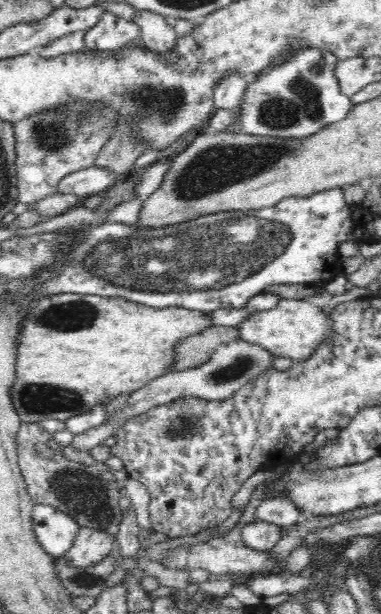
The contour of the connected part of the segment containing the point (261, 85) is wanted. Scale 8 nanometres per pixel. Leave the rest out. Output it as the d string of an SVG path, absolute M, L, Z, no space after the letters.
M313 47L297 52L283 65L273 66L258 78L250 79L239 105L241 133L276 138L308 138L322 127L345 119L353 103L340 90L339 80L335 75L337 61L338 57L330 51Z

